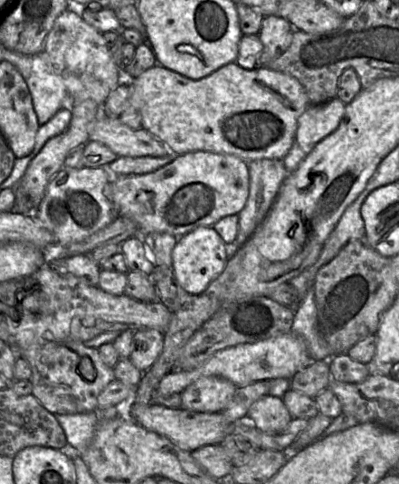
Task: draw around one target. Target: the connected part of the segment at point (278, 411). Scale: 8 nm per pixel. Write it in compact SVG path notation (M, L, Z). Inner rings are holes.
M265 395L258 399L247 413L248 421L265 433L284 430L293 419L282 398Z

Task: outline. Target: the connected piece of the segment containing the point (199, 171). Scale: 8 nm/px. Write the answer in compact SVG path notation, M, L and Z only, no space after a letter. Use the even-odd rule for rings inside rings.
M191 151L175 155L170 163L147 174L114 176L112 196L117 217L127 217L136 222L140 237L160 232L179 238L197 227L210 227L225 216L239 214L248 198L249 182L247 161L229 154Z

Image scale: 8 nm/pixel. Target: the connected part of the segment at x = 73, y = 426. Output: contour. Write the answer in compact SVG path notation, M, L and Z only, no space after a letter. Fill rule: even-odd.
M95 411L81 414L53 414L62 427L67 446L74 448L81 455L91 443L98 417Z

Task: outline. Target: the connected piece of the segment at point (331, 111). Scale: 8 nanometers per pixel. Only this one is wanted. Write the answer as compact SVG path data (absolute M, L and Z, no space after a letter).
M337 97L319 105L310 105L299 116L295 142L307 155L314 146L339 126L345 104Z

